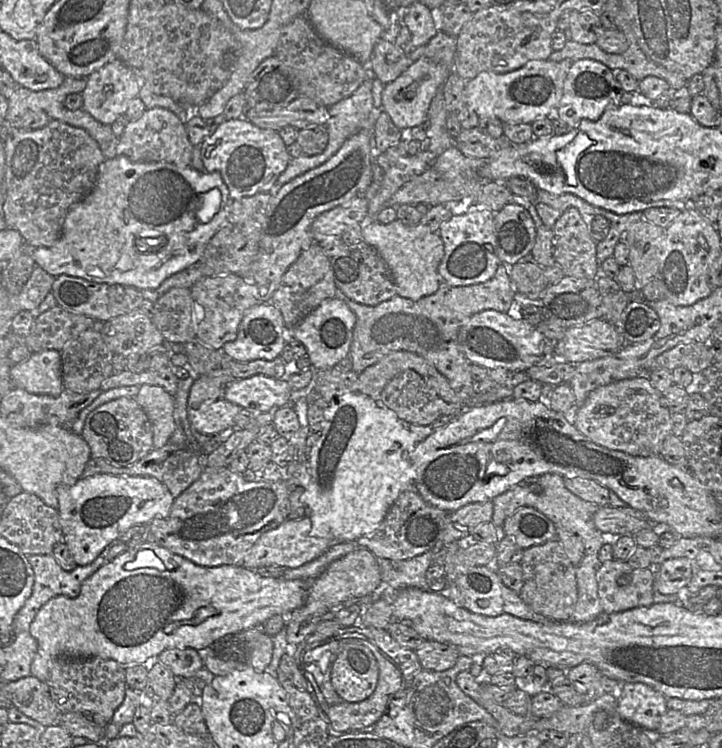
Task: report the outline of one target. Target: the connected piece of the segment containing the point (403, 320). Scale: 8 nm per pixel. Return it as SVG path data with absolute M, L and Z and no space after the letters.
M500 264L495 275L484 283L450 286L441 282L434 294L418 301L395 295L376 306L367 306L350 300L337 288L335 298L342 300L356 316L349 351L352 371L360 374L392 352L413 352L425 358L445 376L461 399L472 403L475 382L470 374L471 363L458 348L459 329L472 315L484 310L512 314L516 293L509 267L505 264Z

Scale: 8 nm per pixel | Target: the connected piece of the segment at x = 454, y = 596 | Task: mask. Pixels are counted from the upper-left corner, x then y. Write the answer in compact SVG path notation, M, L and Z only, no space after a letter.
M494 561L486 566L474 566L446 586L440 593L453 601L457 606L468 611L484 616L495 617L501 614L511 614L517 618L531 620L538 623L546 623L549 620L545 616L532 610L519 594L506 587L498 577L498 566Z

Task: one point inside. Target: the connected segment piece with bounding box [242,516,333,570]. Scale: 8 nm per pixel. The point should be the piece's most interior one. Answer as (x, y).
(291, 544)

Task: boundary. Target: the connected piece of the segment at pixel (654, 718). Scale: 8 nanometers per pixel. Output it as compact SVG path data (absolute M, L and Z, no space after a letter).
M640 682L619 683L616 691L619 715L648 732L657 732L662 716L667 712L667 698L650 686Z

